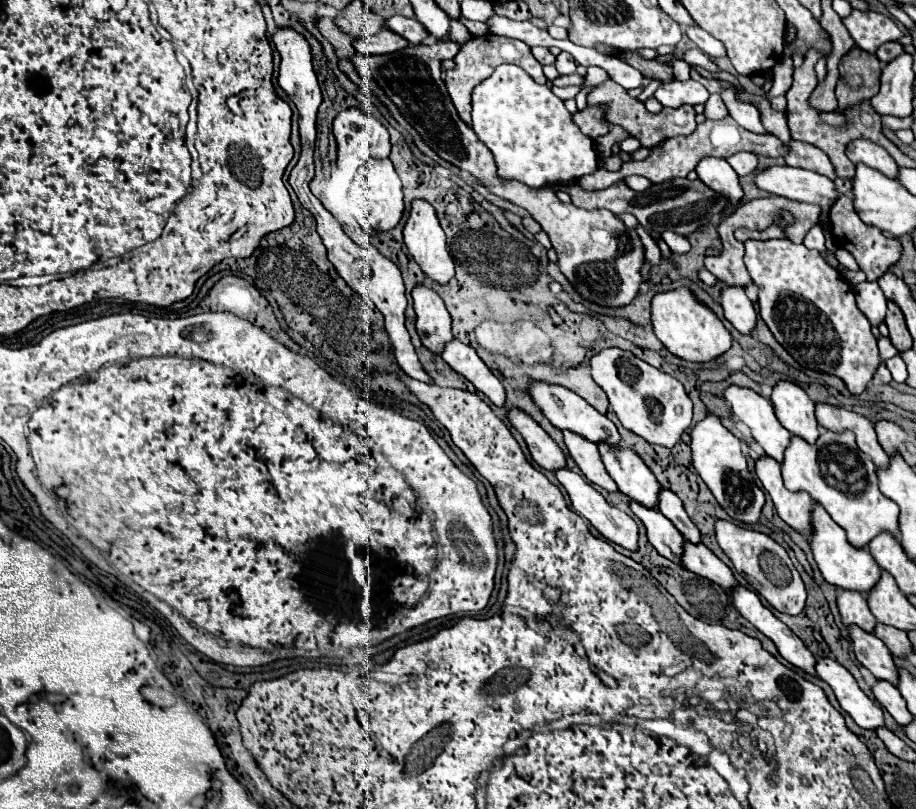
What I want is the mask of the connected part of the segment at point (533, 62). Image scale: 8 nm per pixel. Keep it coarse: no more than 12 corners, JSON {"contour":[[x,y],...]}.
{"contour":[[476,36],[444,76],[458,116],[472,126],[470,96],[496,66],[516,64],[546,84],[542,64],[512,38]]}

